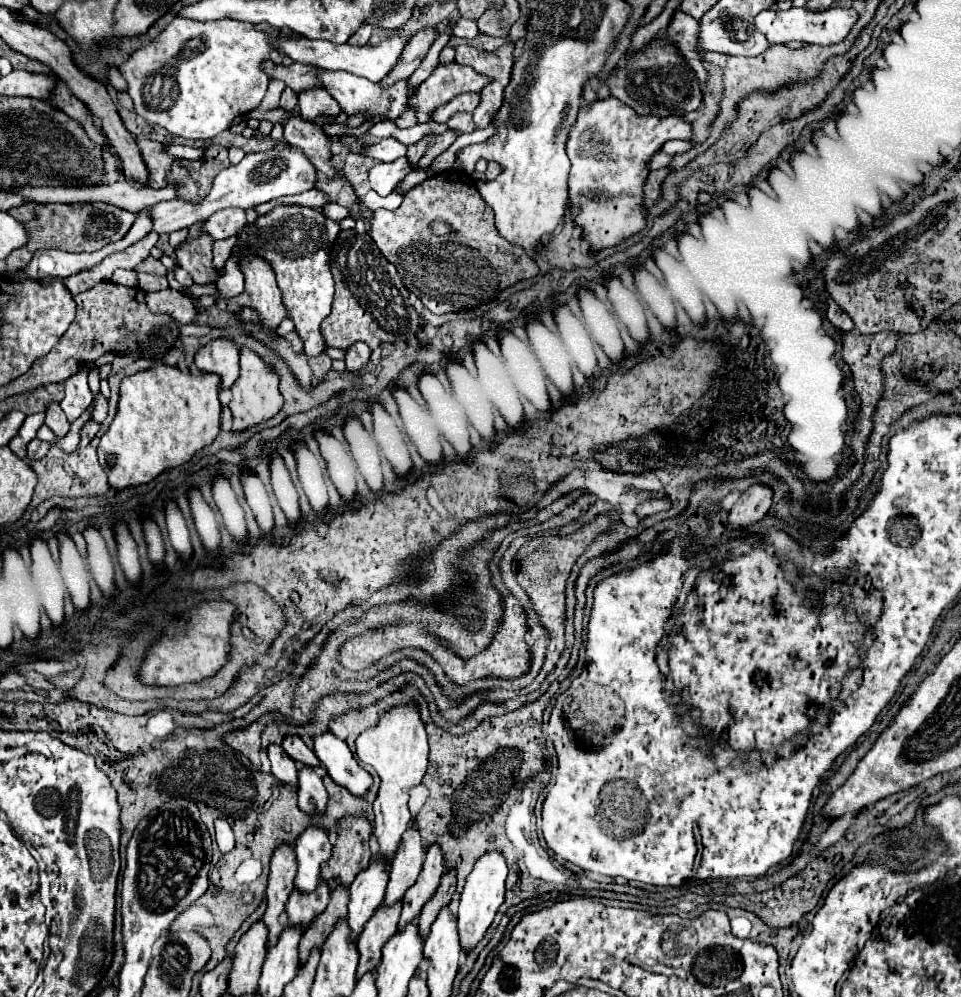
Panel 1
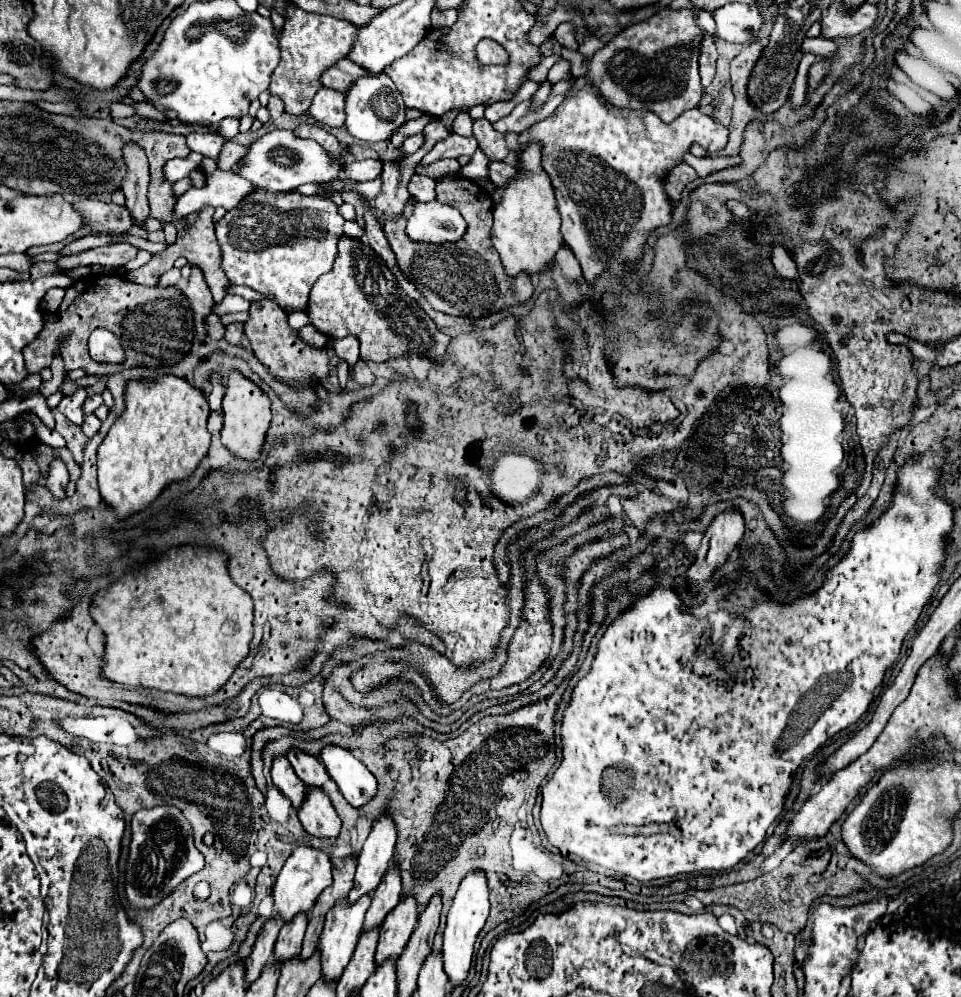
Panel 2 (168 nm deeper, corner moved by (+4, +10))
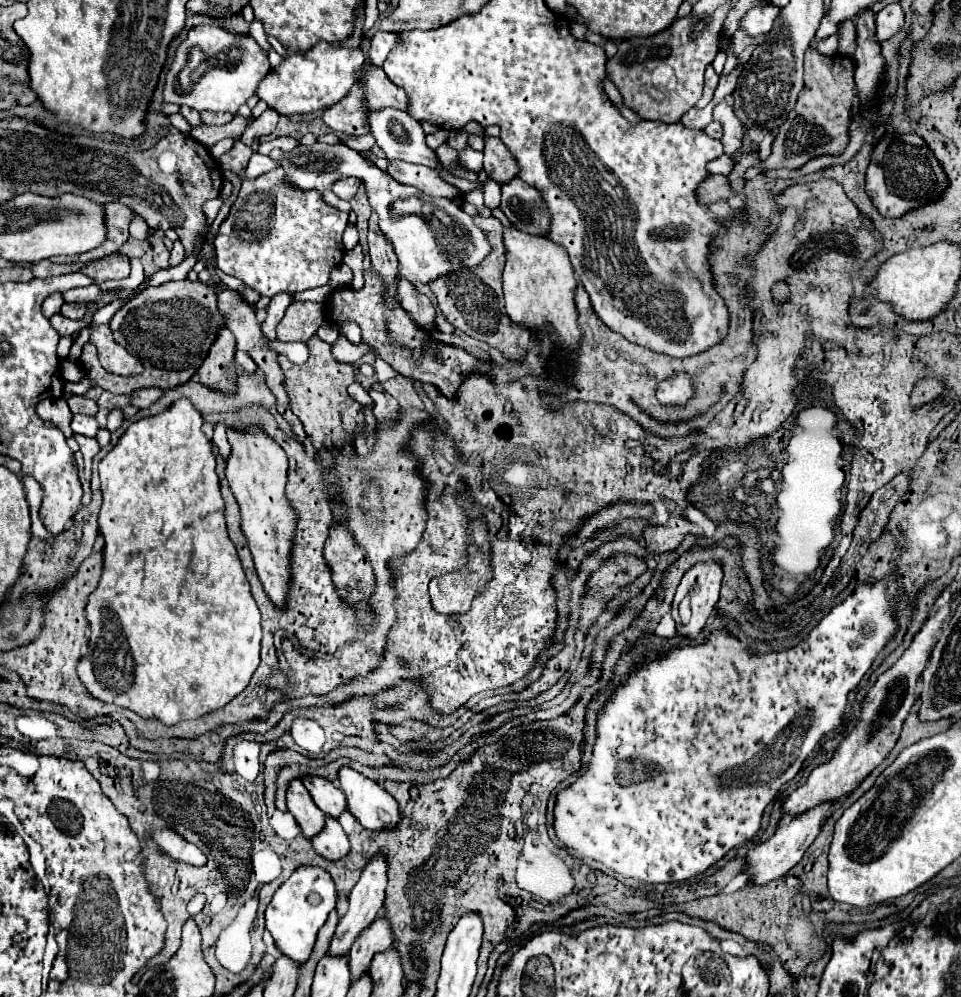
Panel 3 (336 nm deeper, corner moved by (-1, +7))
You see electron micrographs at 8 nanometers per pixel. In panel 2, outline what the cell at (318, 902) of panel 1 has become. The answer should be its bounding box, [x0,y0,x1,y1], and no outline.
[273,916,307,964]

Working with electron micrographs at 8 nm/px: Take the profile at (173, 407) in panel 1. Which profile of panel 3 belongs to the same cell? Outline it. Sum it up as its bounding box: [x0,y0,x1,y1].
[78,399,260,725]

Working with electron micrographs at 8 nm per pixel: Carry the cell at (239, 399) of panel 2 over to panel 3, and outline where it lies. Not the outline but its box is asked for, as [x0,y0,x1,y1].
[226,425,296,607]

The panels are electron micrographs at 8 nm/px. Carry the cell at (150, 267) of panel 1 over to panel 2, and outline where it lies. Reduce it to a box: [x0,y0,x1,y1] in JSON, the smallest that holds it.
[57,244,139,268]

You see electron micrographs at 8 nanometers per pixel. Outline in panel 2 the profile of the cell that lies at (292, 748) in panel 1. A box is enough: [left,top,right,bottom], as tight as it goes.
[287,750,329,790]

